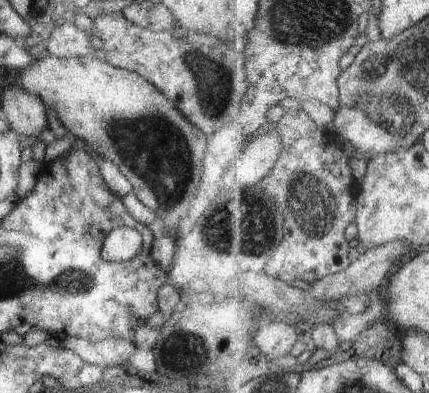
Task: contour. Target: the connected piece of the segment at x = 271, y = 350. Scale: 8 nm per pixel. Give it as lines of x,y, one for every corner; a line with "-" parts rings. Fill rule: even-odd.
287,320
273,321
270,325
261,327
255,335
255,342
261,347
261,351
272,360
287,357
295,343
299,342
293,321

